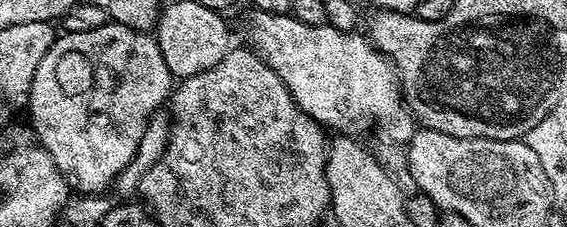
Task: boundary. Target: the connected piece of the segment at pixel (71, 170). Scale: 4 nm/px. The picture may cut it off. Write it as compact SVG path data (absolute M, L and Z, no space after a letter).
M109 21L103 27L94 28L89 32L63 32L56 37L55 42L45 52L37 72L33 76L31 85L31 100L29 111L31 110L31 126L35 129L38 145L42 146L49 156L53 156L53 164L57 164L59 171L63 173L73 183L80 195L101 194L112 185L113 180L133 160L137 152L137 144L141 144L141 132L145 128L148 118L160 109L168 101L169 95L173 90L173 79L169 68L165 64L165 56L161 56L161 48L155 43L154 37L150 33L142 30L134 30L128 26L122 26L120 22Z

